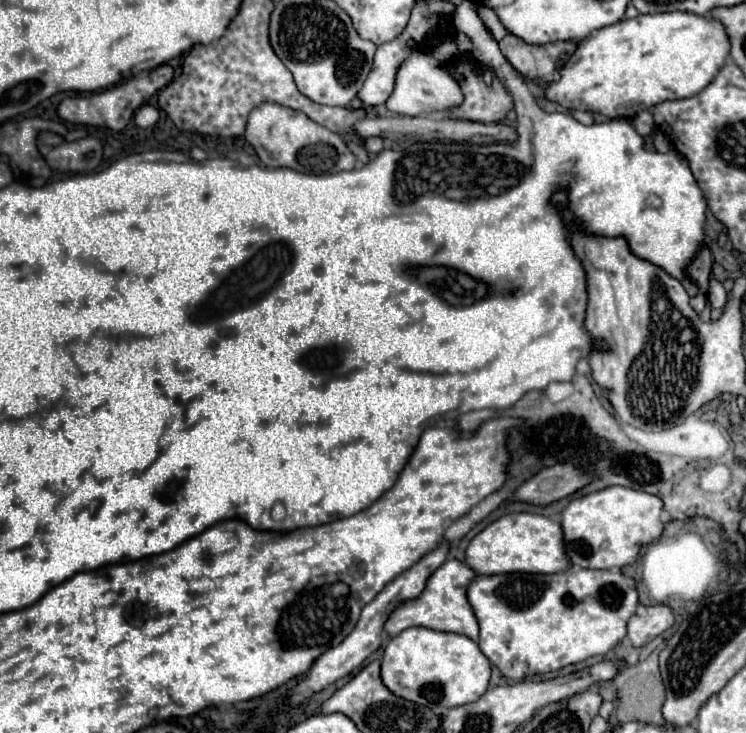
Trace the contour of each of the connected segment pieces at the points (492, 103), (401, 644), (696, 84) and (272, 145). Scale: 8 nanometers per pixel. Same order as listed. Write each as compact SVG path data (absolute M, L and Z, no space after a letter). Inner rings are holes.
M458 62L454 66L454 76L458 78L464 90L464 102L460 108L452 108L452 118L478 120L478 122L500 122L506 112L512 110L512 98L504 90L498 78L494 78L494 86L488 88L482 82L482 66ZM508 96L508 98L506 98Z
M408 628L394 636L384 650L382 680L396 696L416 704L430 706L434 712L476 702L490 682L490 660L480 652L480 646L462 634L438 632L430 628Z
M660 12L638 14L632 20L620 20L612 26L598 30L594 36L580 40L578 50L570 56L560 70L560 80L554 84L540 84L544 94L564 108L592 110L608 118L634 118L640 110L650 110L664 100L678 100L696 96L700 88L706 88L716 72L726 64L730 56L730 40L724 32L724 24L714 18L696 16L690 12Z
M264 102L256 106L248 116L246 140L268 168L292 168L306 174L336 174L356 168L356 156L338 134L328 132L328 128L304 116L304 112L284 108L282 104Z

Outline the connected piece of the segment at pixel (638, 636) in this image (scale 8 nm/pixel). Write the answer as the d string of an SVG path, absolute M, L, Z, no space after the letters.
M666 604L640 606L628 620L628 638L634 646L644 646L658 634L666 632L674 624L674 612Z

